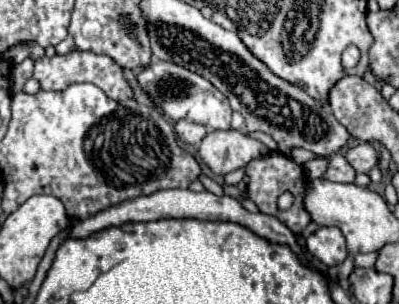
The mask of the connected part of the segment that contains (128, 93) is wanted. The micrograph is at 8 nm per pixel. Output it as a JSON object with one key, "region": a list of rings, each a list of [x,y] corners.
{"region":[[[72,51],[68,55],[54,55],[54,57],[42,57],[34,65],[34,79],[40,83],[44,91],[64,91],[64,87],[70,87],[74,83],[92,83],[100,87],[108,99],[116,101],[128,101],[134,97],[132,87],[122,75],[122,69],[106,55],[96,55],[90,51]]]}

